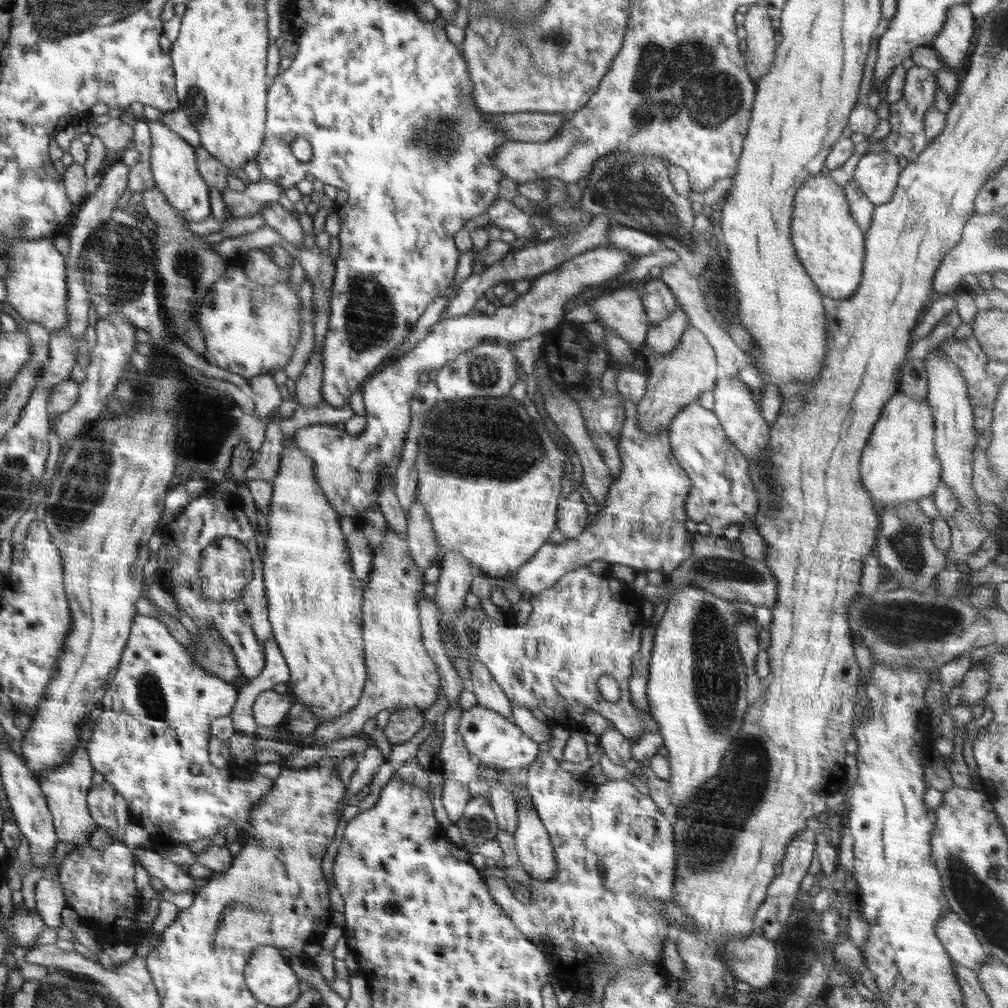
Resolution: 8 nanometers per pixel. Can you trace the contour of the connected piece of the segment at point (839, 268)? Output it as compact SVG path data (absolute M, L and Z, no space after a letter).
M830 175L808 177L794 195L792 246L819 292L832 301L852 296L862 280L865 233L850 214L843 187Z

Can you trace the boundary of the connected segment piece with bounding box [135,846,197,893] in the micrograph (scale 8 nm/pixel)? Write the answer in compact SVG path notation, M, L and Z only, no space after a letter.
M138 846L135 850L135 856L140 860L141 866L152 876L159 878L166 889L172 892L197 892L192 890L196 884L188 873L182 870L180 865L176 865L170 860L161 858L152 849L142 849Z

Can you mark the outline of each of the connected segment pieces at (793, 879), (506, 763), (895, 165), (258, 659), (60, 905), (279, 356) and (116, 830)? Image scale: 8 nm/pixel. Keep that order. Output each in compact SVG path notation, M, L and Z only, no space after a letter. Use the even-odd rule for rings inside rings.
M806 827L804 831L794 835L794 839L787 845L784 861L782 864L782 874L776 876L770 884L766 898L760 908L758 908L754 918L754 930L752 934L763 936L768 940L775 939L780 934L782 928L789 920L793 906L797 902L796 895L799 894L801 881L807 875L815 852L815 835L816 833Z
M475 706L462 711L459 725L460 736L466 743L471 756L482 764L492 764L500 768L521 768L526 770L538 755L538 743L524 734L510 718L494 710Z
M890 152L866 153L856 164L853 180L872 204L886 204L898 186L903 163Z
M212 485L210 488L200 493L200 496L176 514L176 520L164 524L164 538L162 545L159 548L159 552L156 555L158 563L158 578L157 580L162 584L164 589L170 593L174 600L178 602L178 606L182 610L187 611L188 616L192 618L194 624L198 627L208 627L210 629L214 627L222 639L232 648L234 655L236 655L236 663L238 663L238 669L242 671L242 674L250 679L254 676L258 676L265 666L265 654L264 644L272 637L272 629L270 621L268 620L268 603L266 598L266 589L263 580L263 560L260 557L260 550L256 543L256 532L248 516L244 513L242 508L241 499L239 495L234 492L220 491L218 486ZM229 536L238 539L245 547L250 551L250 557L253 562L252 580L246 584L244 590L242 590L242 596L238 600L232 600L232 602L222 602L222 604L214 604L214 602L206 602L200 594L200 584L198 584L198 565L200 565L200 553L214 541L221 537Z
M59 876L58 878L45 878L38 882L35 902L35 908L46 925L58 927L62 924L61 915L67 903Z
M241 260L228 261L226 272L210 286L210 291L204 296L199 308L198 322L200 322L200 328L205 338L207 356L211 362L246 380L268 372L274 375L277 370L284 370L291 360L301 332L302 303L298 298L298 292L289 286L289 282L290 280L286 280L278 282L274 286L262 288L262 286L258 286L258 282L248 278Z
M104 781L100 785L94 785L89 789L88 804L89 811L97 826L108 829L112 838L120 839L122 828L116 822L116 814L114 811L114 796L116 796L116 788L110 781Z

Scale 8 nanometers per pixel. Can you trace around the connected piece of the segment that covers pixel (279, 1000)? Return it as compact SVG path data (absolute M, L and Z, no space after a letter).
M273 946L256 947L244 972L246 987L268 1007L288 1007L304 991L287 955Z

